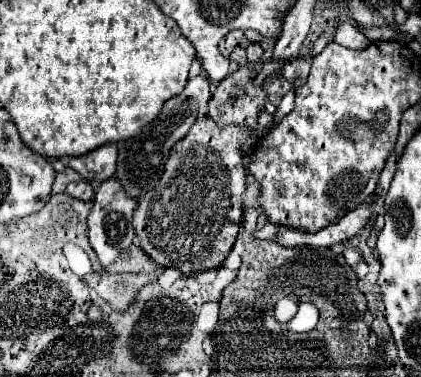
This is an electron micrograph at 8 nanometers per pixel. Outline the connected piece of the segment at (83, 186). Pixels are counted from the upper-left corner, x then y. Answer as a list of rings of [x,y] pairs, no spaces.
[[[73,181],[67,185],[67,193],[71,197],[77,197],[77,199],[93,199],[95,189],[87,181]]]

